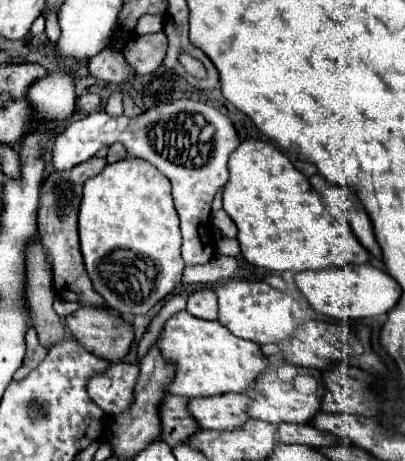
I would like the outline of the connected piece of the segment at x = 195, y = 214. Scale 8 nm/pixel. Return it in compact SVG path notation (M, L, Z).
M193 99L165 101L131 119L127 115L111 117L105 111L89 113L79 121L67 123L65 129L55 137L53 167L57 171L71 169L73 165L91 159L99 149L109 147L115 141L125 145L127 155L149 161L173 183L173 199L183 233L181 255L187 265L209 263L209 259L215 255L213 229L207 225L211 201L217 189L227 183L229 155L241 143L231 119L215 107Z

